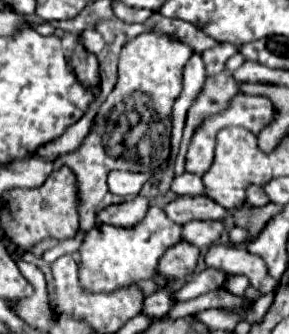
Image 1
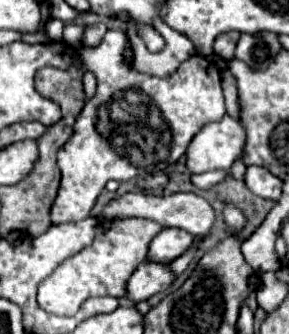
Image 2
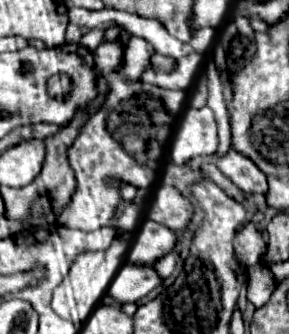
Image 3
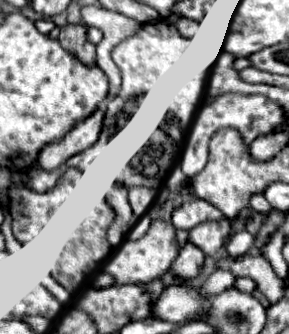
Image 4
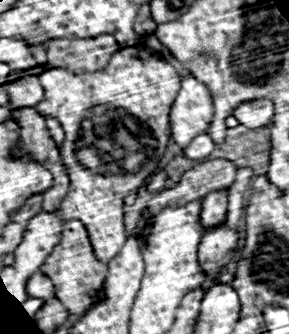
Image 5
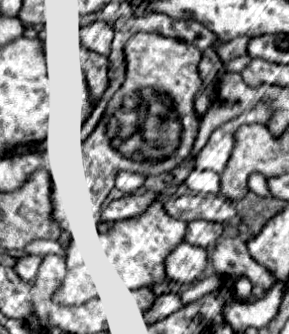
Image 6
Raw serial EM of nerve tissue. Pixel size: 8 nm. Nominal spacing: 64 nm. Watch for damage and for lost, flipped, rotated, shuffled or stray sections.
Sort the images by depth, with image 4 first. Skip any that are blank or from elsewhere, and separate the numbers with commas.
4, 1, 6, 5, 2, 3

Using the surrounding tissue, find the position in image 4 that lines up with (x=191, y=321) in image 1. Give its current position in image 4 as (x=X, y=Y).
(x=199, y=331)

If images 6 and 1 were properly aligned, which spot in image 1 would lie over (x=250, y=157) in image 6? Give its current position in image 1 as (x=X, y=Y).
(x=239, y=160)

